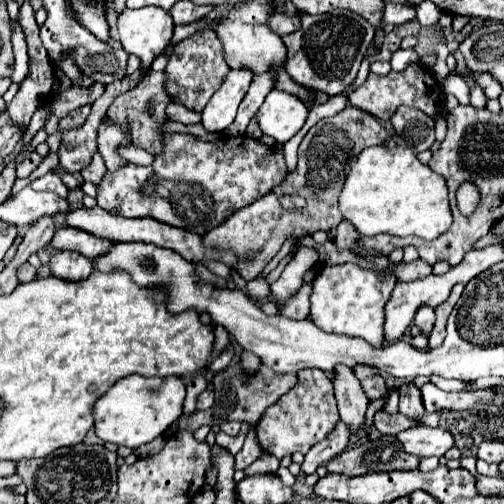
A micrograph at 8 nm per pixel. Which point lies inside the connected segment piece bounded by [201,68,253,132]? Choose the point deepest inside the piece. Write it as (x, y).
(220, 111)

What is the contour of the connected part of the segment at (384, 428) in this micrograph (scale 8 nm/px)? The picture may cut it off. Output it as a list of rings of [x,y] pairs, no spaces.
[[[381,408],[381,410],[377,410],[375,416],[373,416],[373,426],[375,426],[381,434],[391,434],[391,436],[395,436],[395,434],[399,434],[399,432],[411,428],[411,426],[417,426],[417,424],[415,424],[413,420],[409,420],[407,416],[403,416],[403,414],[389,414],[389,412],[385,412],[385,410]]]

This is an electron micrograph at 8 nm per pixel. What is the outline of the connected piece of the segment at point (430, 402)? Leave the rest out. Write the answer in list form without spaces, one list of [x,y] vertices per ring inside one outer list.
[[[425,384],[421,388],[423,394],[423,406],[427,412],[437,412],[437,410],[469,410],[469,408],[479,408],[481,402],[487,404],[493,400],[493,390],[477,390],[477,392],[445,392],[439,390],[435,384]]]

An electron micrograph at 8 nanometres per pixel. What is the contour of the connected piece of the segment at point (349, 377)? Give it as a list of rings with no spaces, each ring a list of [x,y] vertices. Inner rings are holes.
[[[341,364],[333,372],[333,384],[335,384],[335,398],[337,398],[341,420],[349,426],[351,434],[357,434],[365,424],[369,398],[365,396],[353,370],[343,368]]]

